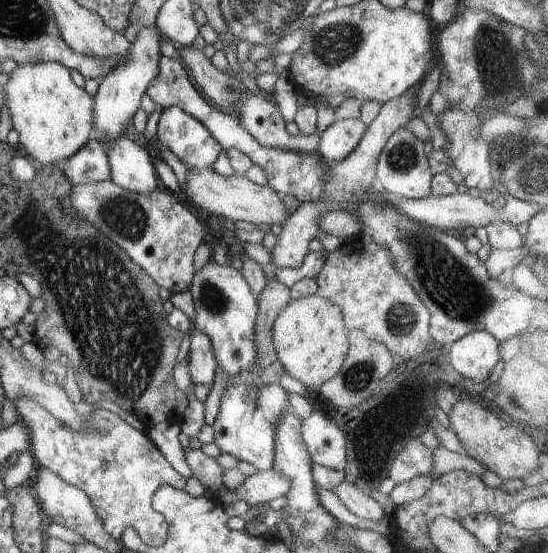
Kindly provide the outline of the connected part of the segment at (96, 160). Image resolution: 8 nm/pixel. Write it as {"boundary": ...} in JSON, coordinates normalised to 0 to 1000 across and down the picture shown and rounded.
{"boundary":[[[175,250],[162,251],[133,282],[109,293],[109,300],[133,335],[195,327],[201,322],[193,264]]]}

